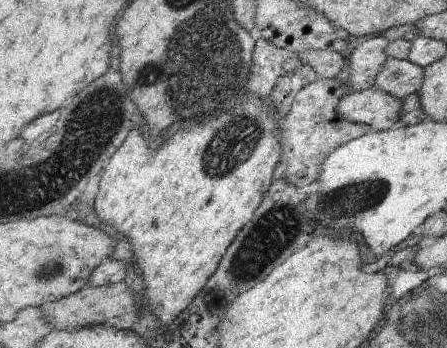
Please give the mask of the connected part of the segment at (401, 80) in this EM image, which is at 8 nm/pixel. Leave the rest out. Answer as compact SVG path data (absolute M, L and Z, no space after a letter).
M391 57L379 68L373 87L383 90L399 100L418 93L424 82L424 68L411 64L408 60L396 60Z

